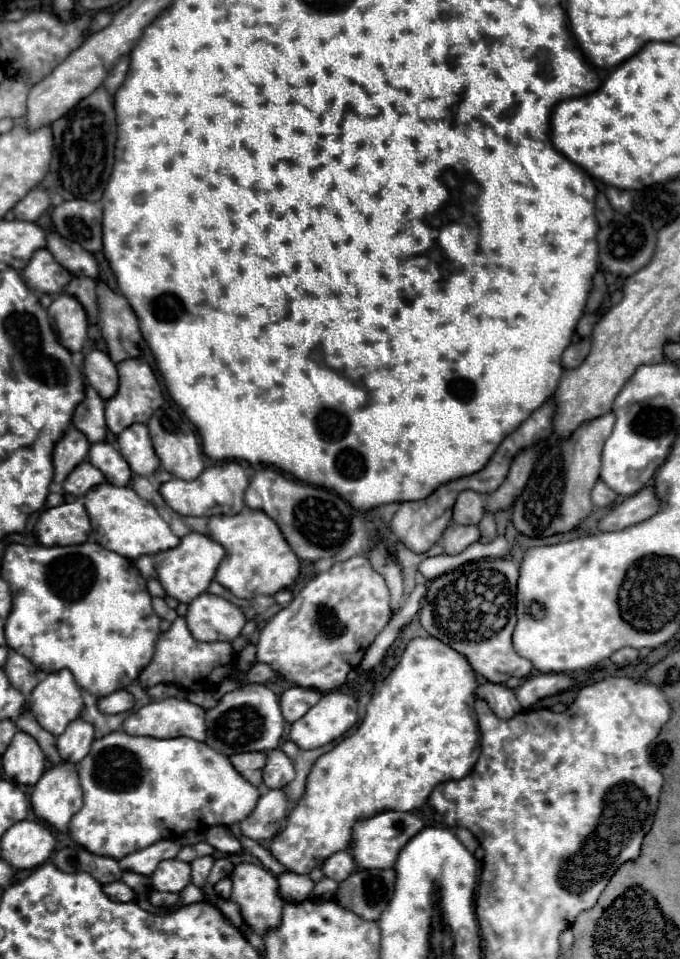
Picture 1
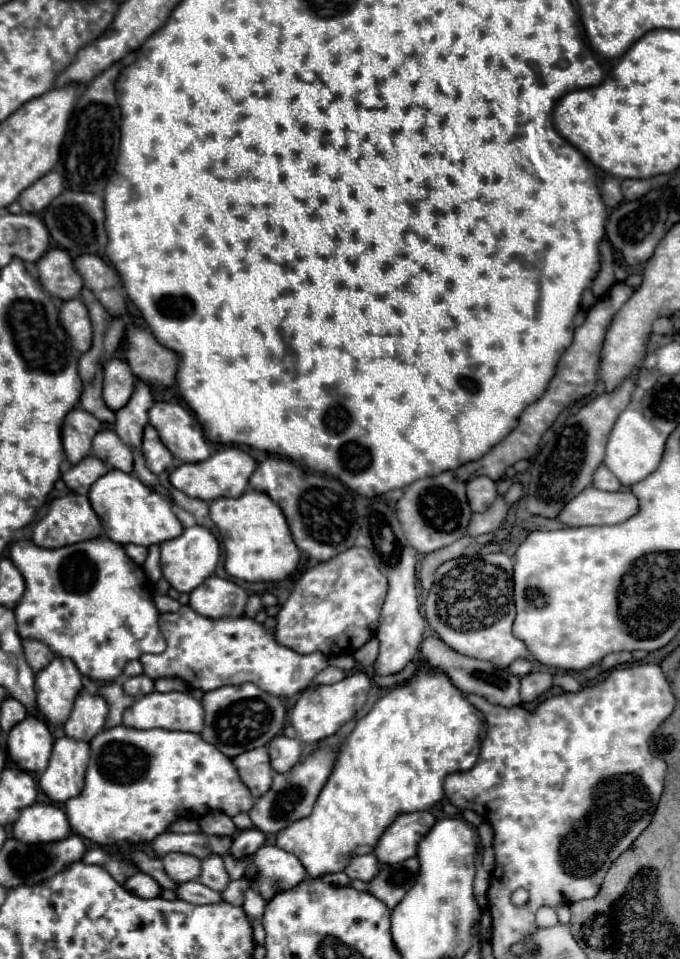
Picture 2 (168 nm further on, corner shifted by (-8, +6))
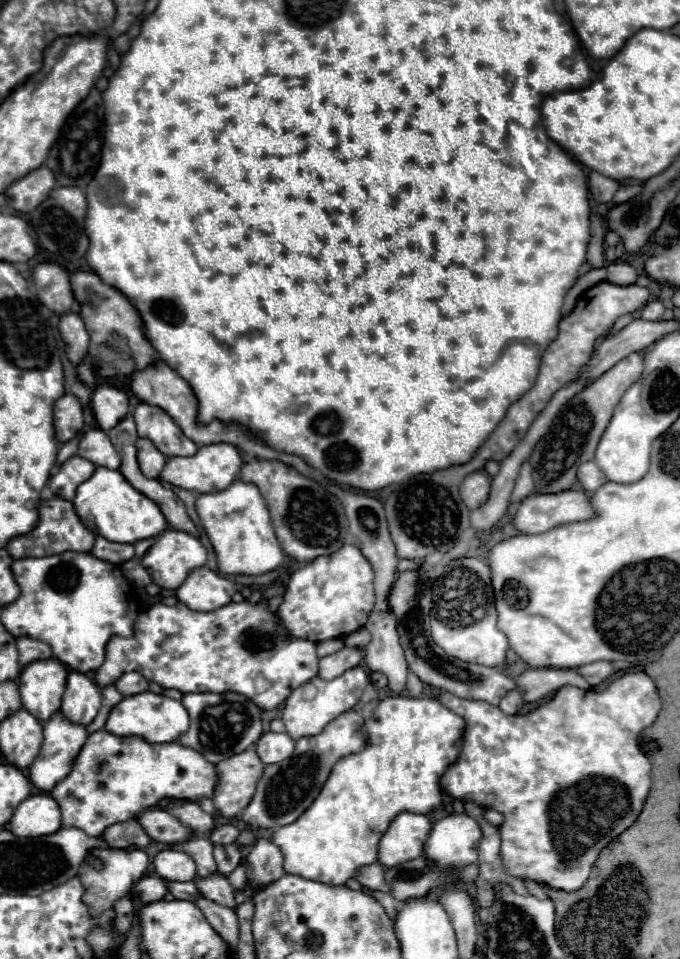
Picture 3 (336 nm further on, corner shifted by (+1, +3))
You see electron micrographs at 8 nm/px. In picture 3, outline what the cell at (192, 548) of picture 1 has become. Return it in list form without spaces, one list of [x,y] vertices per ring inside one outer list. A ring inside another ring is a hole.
[[[168,528],[156,538],[152,548],[142,556],[142,566],[150,572],[160,588],[178,590],[190,570],[206,564],[206,548],[202,542],[184,532]]]

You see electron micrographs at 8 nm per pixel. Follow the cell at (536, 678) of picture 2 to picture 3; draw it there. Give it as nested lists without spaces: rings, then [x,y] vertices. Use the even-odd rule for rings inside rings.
[[[520,688],[510,690],[510,694],[506,694],[500,702],[500,710],[506,714],[516,714],[522,706],[524,706],[524,694]]]

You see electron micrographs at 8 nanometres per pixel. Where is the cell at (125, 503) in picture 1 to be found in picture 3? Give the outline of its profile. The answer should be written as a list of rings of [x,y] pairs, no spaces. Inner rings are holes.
[[[96,468],[92,478],[88,478],[82,486],[78,486],[76,498],[72,502],[82,522],[86,522],[86,526],[92,532],[98,532],[98,536],[110,542],[134,544],[144,538],[160,536],[168,528],[168,522],[164,514],[158,510],[158,506],[142,492],[134,490],[118,470]]]

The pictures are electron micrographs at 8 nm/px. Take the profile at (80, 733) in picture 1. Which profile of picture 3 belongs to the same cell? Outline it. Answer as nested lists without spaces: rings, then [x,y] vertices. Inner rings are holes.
[[[70,672],[68,682],[66,682],[66,692],[62,696],[62,716],[70,720],[72,724],[88,726],[98,710],[100,710],[102,698],[100,698],[100,688],[90,682],[80,672]]]

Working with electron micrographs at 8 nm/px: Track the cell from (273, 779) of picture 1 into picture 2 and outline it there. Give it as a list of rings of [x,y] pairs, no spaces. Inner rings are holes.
[[[277,735],[267,745],[267,751],[269,751],[269,757],[271,757],[273,769],[283,773],[283,771],[289,771],[295,763],[301,761],[303,745],[301,745],[299,739],[289,739],[285,735]]]

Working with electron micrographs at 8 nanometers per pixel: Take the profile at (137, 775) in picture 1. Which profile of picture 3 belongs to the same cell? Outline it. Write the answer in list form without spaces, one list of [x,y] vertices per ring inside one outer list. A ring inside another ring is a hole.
[[[98,730],[88,736],[74,762],[74,770],[52,790],[52,798],[62,812],[64,828],[80,828],[88,836],[100,838],[112,824],[138,820],[140,814],[160,808],[160,800],[202,800],[212,798],[218,786],[216,766],[194,748],[180,742],[156,744],[140,736],[114,736]]]

